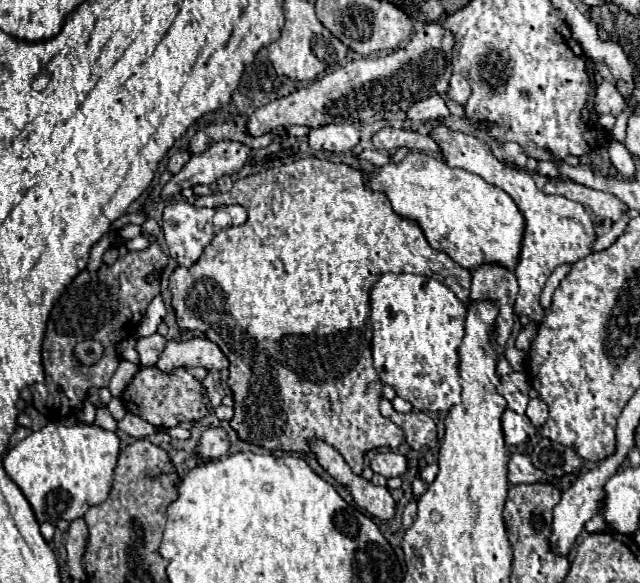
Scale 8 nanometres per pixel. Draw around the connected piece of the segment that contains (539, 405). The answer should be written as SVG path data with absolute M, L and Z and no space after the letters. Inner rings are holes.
M538 397L536 399L530 399L528 409L526 409L526 415L528 415L528 419L532 421L534 427L542 427L546 423L546 419L548 419L548 407Z

